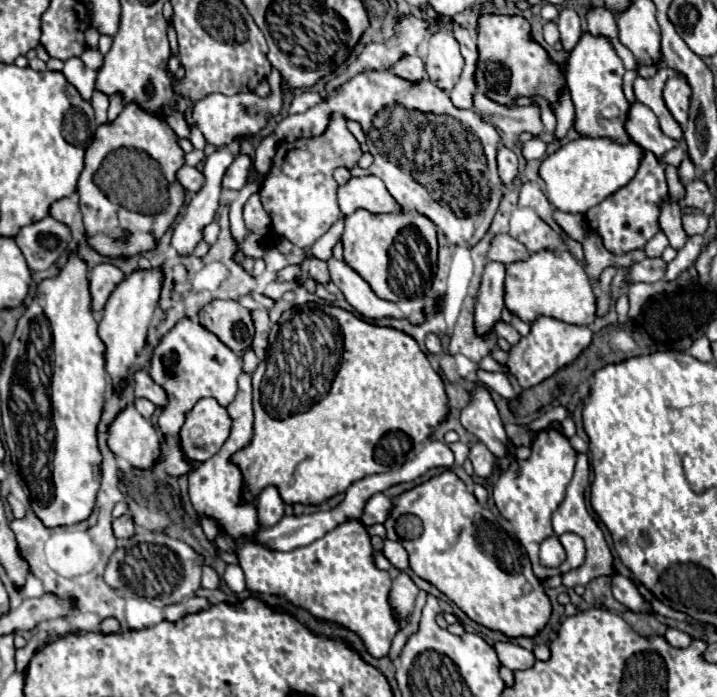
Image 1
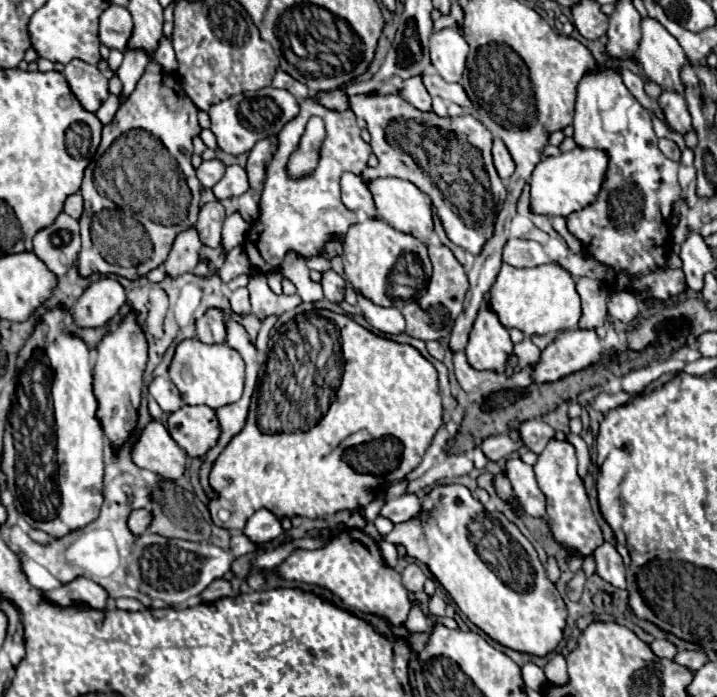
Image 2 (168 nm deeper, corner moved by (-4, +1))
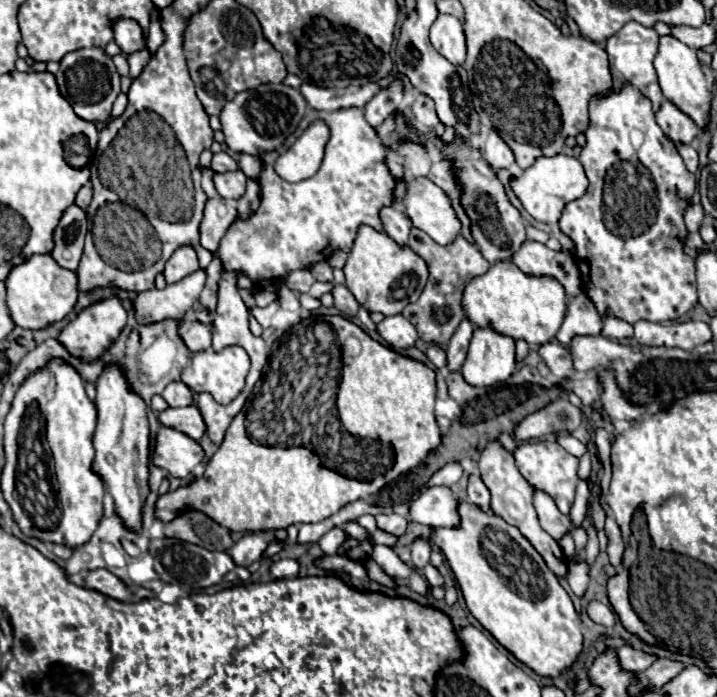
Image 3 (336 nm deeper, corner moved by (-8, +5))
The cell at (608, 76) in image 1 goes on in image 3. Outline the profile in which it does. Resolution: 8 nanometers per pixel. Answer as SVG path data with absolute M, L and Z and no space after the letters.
M624 84L618 94L610 92L610 96L592 100L586 140L578 160L584 166L590 186L582 198L568 202L560 218L560 230L570 236L576 246L574 260L586 296L594 302L602 320L610 314L628 324L638 320L668 322L684 318L698 302L696 266L692 254L684 252L684 238L688 234L684 212L696 192L696 176L686 170L674 142L670 142L656 124L648 98L632 84Z

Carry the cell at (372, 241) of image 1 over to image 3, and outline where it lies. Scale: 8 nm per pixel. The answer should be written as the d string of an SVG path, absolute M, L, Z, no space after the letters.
M360 226L356 242L348 254L344 274L346 288L354 294L358 304L368 312L380 312L386 316L400 314L406 304L416 302L428 280L426 262L418 254L410 248L398 246L386 232L378 232L370 226Z

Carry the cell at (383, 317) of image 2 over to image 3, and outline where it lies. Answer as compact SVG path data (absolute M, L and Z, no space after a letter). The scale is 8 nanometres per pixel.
M396 314L396 316L388 316L384 318L380 324L378 324L378 334L394 348L410 348L414 346L414 342L418 340L418 334L416 334L416 328L402 316L402 314Z

